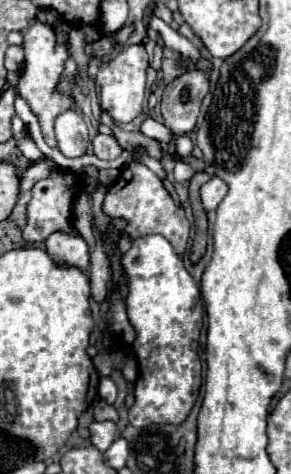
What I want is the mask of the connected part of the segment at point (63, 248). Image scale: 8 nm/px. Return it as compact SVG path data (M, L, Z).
M53 233L47 243L47 253L57 267L77 267L83 273L89 269L89 253L83 237L71 237L67 233Z

